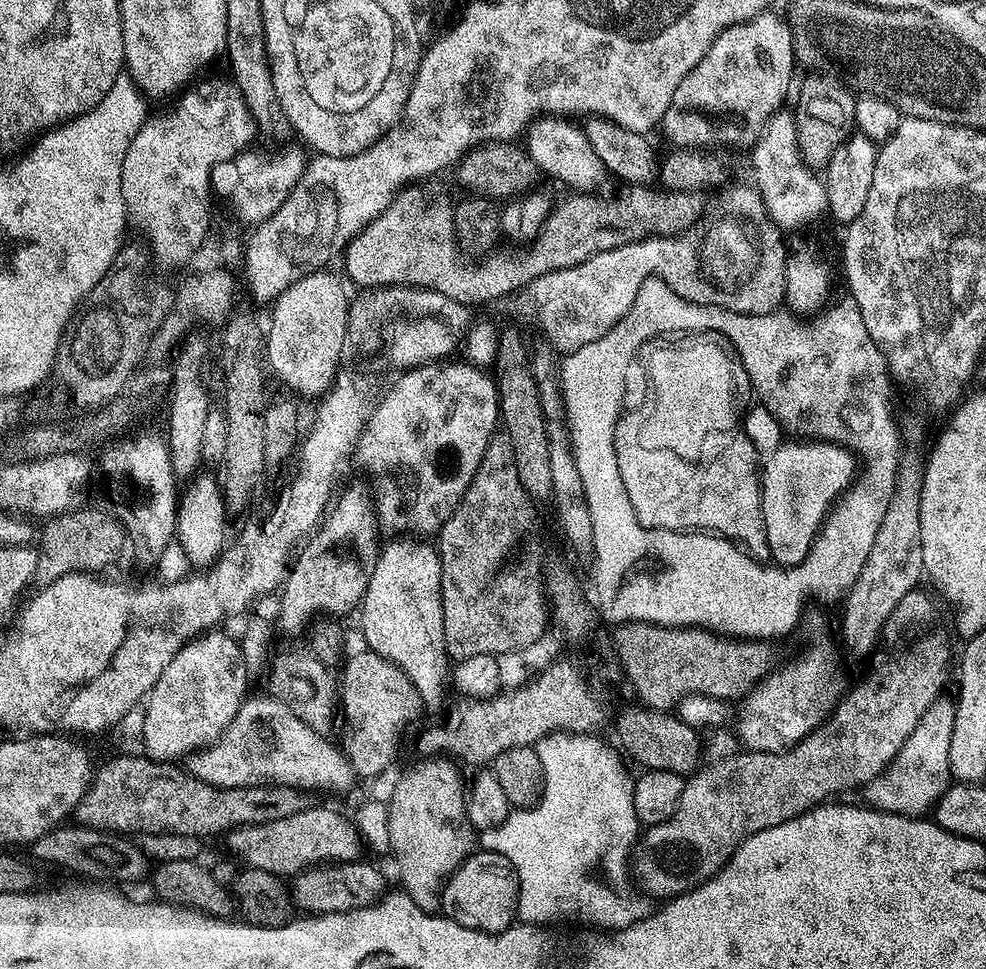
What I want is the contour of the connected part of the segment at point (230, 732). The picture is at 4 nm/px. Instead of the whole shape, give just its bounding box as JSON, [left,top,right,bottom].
[198,694,354,792]

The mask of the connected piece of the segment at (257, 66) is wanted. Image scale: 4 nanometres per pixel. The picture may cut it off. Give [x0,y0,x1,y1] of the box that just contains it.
[235,32,313,158]

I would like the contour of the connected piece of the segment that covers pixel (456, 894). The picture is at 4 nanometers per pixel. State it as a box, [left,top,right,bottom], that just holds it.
[440,850,520,934]

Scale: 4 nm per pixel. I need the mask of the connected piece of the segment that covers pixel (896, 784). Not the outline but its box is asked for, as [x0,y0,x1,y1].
[866,722,950,817]

